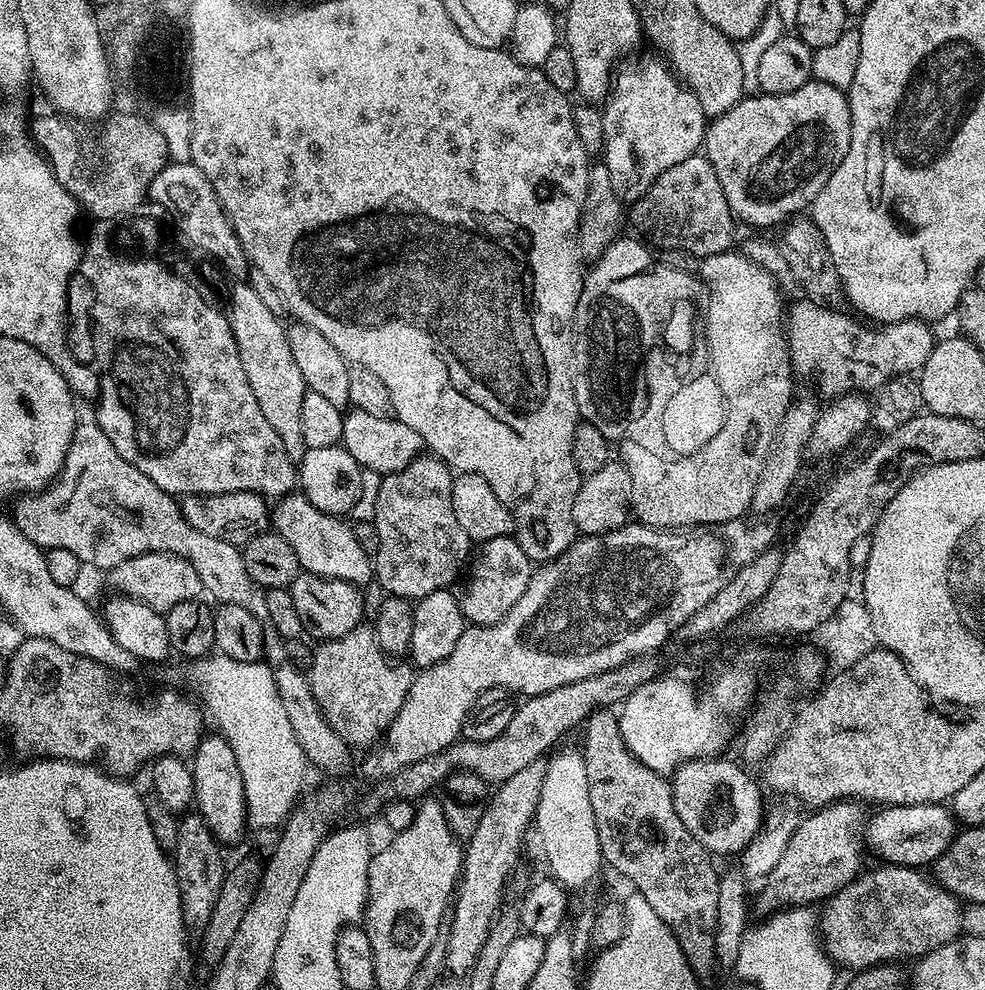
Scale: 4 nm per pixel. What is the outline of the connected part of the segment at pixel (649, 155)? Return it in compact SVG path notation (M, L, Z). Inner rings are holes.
M663 59L644 60L625 72L617 71L610 95L602 108L604 118L602 163L610 174L610 186L621 202L635 202L670 166L690 158L703 145L706 115L688 85L674 75Z

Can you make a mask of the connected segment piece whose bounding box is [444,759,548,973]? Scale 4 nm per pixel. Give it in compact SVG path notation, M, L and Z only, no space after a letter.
M538 759L523 767L513 777L504 780L496 788L496 797L492 796L487 801L480 821L477 822L477 828L466 840L466 853L462 858L462 873L452 912L452 930L446 934L447 952L444 963L448 972L450 970L467 973L476 964L492 920L502 907L500 899L504 896L504 883L507 882L508 875L520 856L524 831L533 823L547 770L547 763Z

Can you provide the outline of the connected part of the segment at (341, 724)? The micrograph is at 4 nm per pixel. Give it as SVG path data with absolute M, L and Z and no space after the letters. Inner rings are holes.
M361 626L342 638L317 643L316 653L312 656L312 672L307 673L314 698L319 702L320 710L327 718L328 725L350 746L372 743L375 745L377 743L375 740L379 736L381 739L387 733L394 718L402 710L402 702L412 688L414 679L413 669L407 663L400 664L404 662L390 662L389 657L378 646L375 631L368 629L367 632L366 628Z

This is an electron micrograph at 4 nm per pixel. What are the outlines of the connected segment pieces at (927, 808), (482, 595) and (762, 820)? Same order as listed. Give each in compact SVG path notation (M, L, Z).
M894 804L881 807L879 811L877 816L869 815L866 820L867 851L881 856L885 865L931 865L952 844L952 838L958 831L953 813L944 804Z
M503 536L483 543L483 548L475 562L466 588L465 596L461 597L461 608L465 619L476 626L496 624L513 608L518 598L526 590L532 577L532 562L522 550L519 541L513 537Z
M724 758L690 760L687 764L681 764L670 780L678 818L682 818L686 830L690 830L690 834L694 834L696 841L717 857L719 857L718 855L728 856L731 852L743 853L748 843L761 835L766 824L766 803L764 804L764 800L760 797L760 792L751 778L734 761L720 759Z

